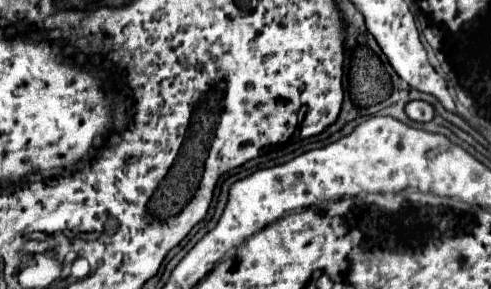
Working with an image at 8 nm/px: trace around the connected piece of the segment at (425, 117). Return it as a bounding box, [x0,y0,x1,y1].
[406,101,434,121]

